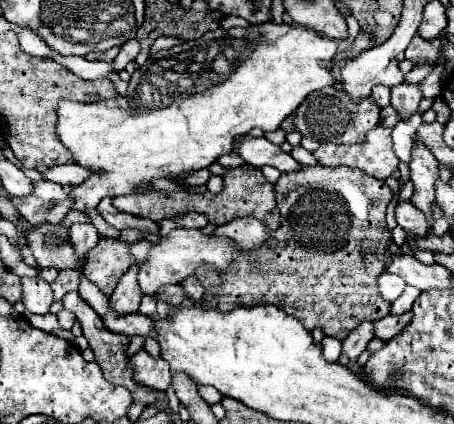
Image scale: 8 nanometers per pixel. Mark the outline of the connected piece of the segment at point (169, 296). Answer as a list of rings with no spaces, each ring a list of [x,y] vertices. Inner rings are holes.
[[[169,284],[169,286],[161,286],[161,290],[157,292],[157,296],[171,304],[171,306],[179,306],[183,300],[185,300],[185,294],[183,294],[183,288],[179,284]]]

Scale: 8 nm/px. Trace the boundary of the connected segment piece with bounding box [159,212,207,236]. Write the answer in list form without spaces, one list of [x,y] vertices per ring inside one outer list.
[[[187,212],[187,214],[181,214],[181,216],[175,216],[175,218],[167,218],[161,222],[161,236],[165,236],[169,230],[173,228],[203,228],[207,224],[207,220],[197,214],[197,212]]]

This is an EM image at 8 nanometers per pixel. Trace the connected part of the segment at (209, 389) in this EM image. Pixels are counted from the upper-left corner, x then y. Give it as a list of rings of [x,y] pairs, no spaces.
[[[200,386],[198,388],[200,396],[211,406],[220,403],[222,395],[213,386]]]

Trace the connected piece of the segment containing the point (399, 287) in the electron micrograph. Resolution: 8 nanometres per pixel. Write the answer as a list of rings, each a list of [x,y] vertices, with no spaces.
[[[383,272],[379,278],[377,278],[377,288],[379,288],[379,296],[387,302],[393,302],[401,296],[403,288],[405,288],[405,282],[403,278],[395,276],[395,274],[387,274]]]

